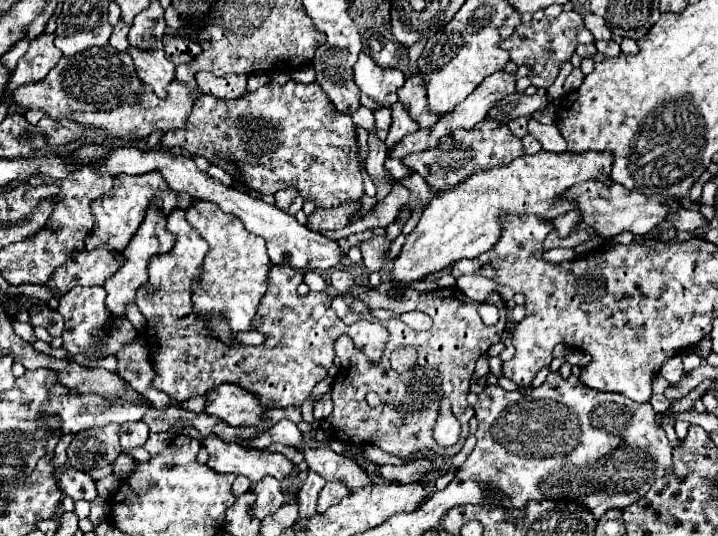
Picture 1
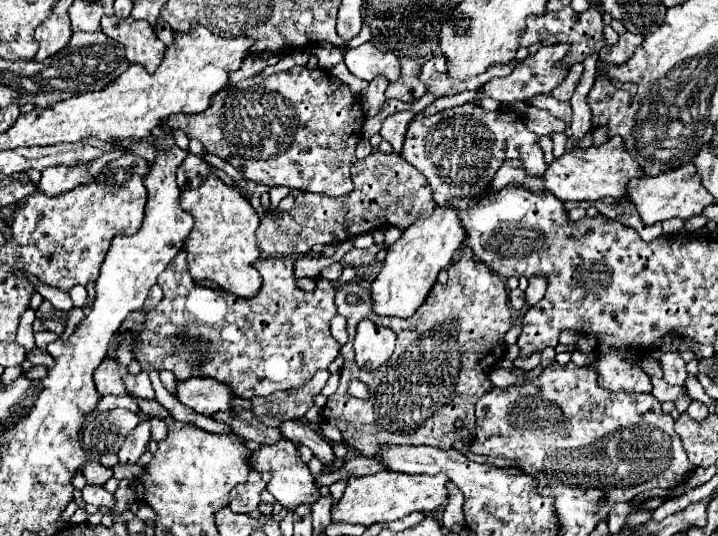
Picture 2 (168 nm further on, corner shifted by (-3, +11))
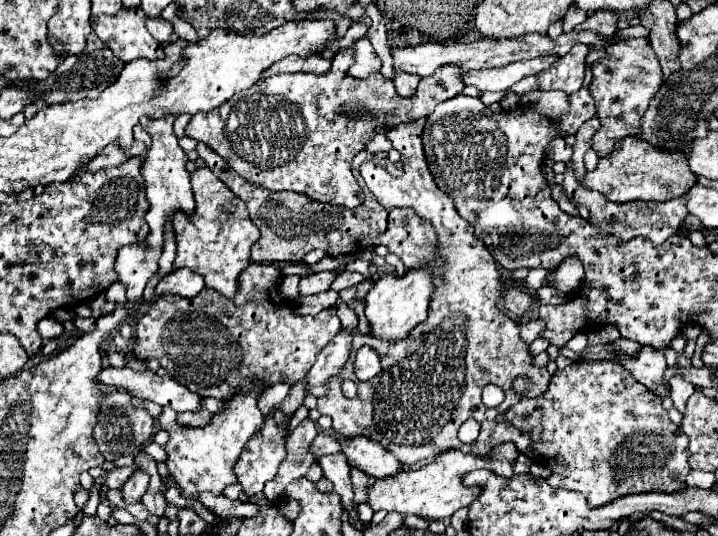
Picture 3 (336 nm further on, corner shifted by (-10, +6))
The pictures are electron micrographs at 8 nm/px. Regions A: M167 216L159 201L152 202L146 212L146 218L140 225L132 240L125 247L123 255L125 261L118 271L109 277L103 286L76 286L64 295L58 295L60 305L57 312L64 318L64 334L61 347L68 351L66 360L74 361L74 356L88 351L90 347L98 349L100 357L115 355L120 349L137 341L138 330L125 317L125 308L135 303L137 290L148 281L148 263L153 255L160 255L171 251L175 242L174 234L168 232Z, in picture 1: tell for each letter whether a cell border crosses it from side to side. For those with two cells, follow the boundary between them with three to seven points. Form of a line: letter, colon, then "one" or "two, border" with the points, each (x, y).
A: two, border (103, 286), (106, 293), (104, 303), (107, 310), (115, 316), (124, 316)

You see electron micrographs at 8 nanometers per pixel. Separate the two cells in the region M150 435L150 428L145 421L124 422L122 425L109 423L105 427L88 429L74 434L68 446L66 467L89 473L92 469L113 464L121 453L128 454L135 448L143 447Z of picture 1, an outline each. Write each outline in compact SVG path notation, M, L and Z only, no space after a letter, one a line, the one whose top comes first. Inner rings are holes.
M145 421L124 422L120 425L119 443L121 451L128 454L135 448L143 447L150 435L150 428Z
M120 424L88 429L74 434L68 446L66 467L89 473L113 464L123 453L119 443Z

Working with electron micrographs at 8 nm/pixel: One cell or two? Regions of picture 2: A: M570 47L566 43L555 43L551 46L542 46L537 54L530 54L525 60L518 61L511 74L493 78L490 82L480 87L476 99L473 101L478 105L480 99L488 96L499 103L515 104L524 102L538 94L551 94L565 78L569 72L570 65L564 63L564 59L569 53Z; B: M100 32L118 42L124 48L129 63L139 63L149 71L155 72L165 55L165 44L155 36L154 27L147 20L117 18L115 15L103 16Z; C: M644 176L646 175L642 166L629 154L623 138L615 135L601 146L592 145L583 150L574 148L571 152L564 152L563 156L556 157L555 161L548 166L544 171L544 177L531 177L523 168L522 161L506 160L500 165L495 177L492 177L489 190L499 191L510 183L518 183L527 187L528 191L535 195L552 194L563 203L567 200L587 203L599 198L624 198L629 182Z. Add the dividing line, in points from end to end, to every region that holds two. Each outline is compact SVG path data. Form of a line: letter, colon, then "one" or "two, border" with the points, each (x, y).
A: one
B: one
C: one

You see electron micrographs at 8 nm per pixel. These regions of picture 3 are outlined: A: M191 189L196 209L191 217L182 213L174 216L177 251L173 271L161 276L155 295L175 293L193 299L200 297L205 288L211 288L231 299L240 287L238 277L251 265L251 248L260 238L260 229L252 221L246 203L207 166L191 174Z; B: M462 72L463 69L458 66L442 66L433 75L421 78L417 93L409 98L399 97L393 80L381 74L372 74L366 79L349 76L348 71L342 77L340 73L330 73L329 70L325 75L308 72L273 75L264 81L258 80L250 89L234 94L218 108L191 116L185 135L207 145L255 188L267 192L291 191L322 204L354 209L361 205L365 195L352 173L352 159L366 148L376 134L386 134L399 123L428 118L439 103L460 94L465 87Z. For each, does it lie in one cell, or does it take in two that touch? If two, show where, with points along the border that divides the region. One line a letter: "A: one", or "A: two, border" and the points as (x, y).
A: two, border (173, 268), (189, 268), (202, 277), (205, 287)
B: one

